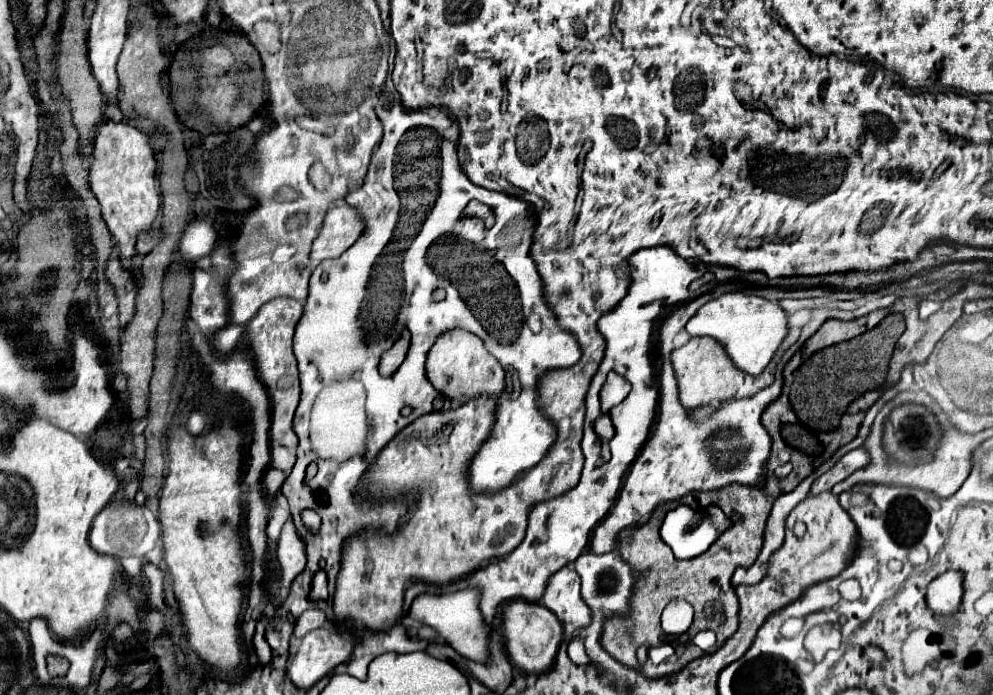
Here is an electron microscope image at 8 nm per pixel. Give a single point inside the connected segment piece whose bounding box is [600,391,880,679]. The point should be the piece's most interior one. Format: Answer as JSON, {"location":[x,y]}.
{"location":[660,579]}

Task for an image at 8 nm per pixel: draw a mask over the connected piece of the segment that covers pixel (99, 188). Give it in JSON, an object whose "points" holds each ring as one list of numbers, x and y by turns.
{"points":[[108,121,100,125,92,147,90,187,102,207,102,215,116,241,122,263,136,271,130,261,136,255,136,235,150,229,160,209,160,193,156,189,156,161,148,137,126,123]]}

